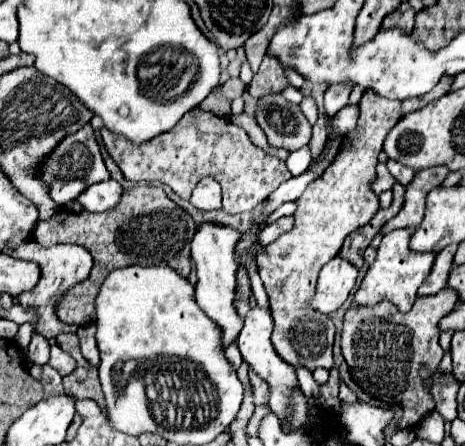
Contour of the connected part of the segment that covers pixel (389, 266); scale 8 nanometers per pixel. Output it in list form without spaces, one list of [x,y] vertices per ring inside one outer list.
[[[392,230],[382,238],[376,260],[368,268],[358,292],[354,294],[354,302],[352,302],[354,306],[374,306],[382,300],[390,300],[400,312],[408,312],[412,308],[416,300],[416,290],[428,278],[436,254],[410,252],[408,244],[410,244],[410,230]]]

